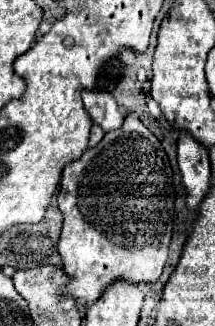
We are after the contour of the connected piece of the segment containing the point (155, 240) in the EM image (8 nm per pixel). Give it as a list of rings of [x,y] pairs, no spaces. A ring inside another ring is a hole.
[[[128,114],[122,128],[108,132],[98,146],[88,148],[82,158],[70,162],[62,172],[58,206],[64,216],[64,224],[56,250],[62,258],[62,270],[70,276],[70,282],[62,288],[60,296],[72,296],[74,300],[84,302],[84,306],[90,306],[118,280],[126,280],[130,284],[158,282],[172,238],[174,200],[172,168],[162,144],[140,122],[138,114]]]

